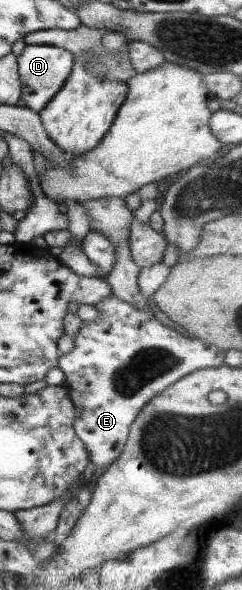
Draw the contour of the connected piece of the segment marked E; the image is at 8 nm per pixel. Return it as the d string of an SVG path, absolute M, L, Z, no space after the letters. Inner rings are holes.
M113 293L101 298L92 307L100 317L89 324L81 324L77 334L73 336L73 349L66 354L60 354L56 367L65 376L61 386L66 390L74 408L74 435L84 444L93 466L105 468L123 450L129 425L152 396L190 372L223 365L225 351L200 338L185 338L177 334L175 330L161 324L164 322L161 317L154 317L149 311L135 308Z

